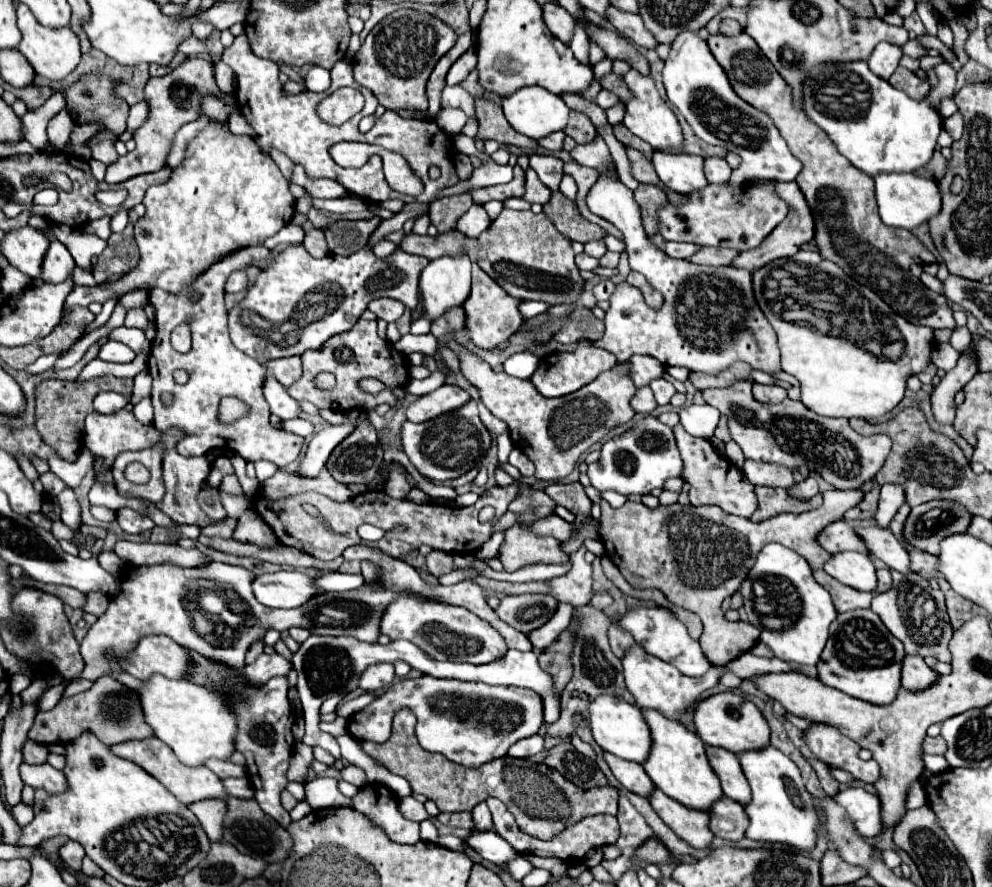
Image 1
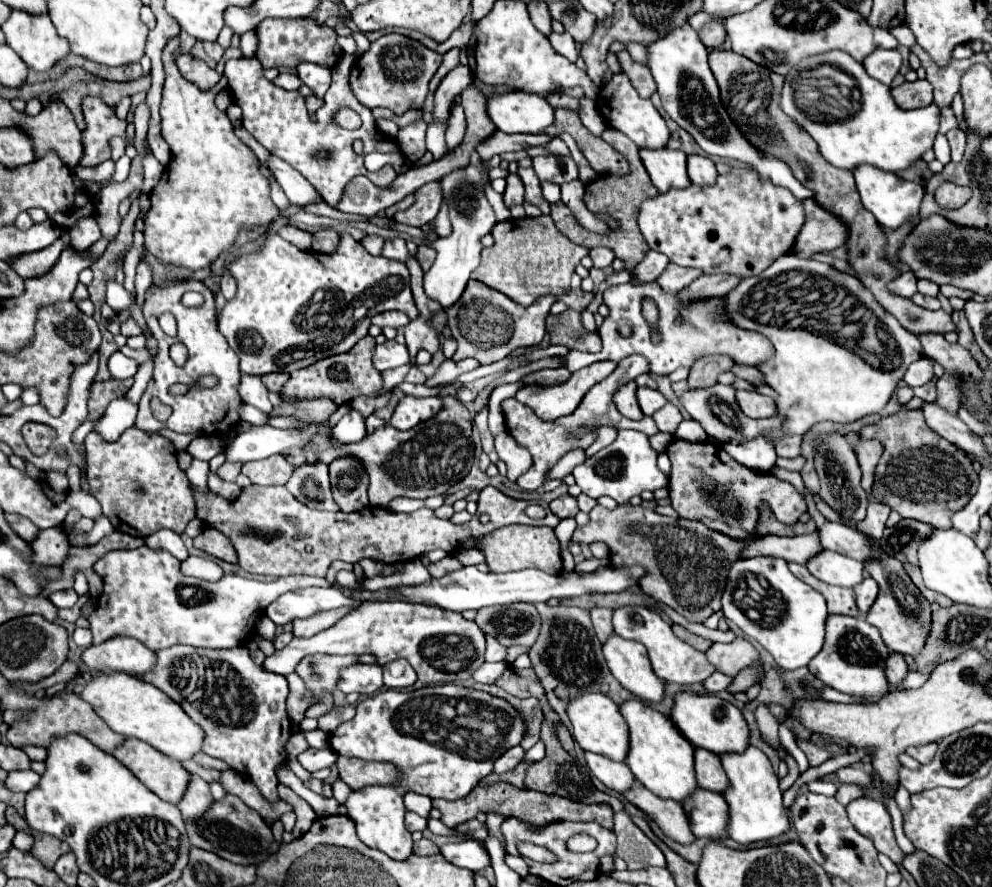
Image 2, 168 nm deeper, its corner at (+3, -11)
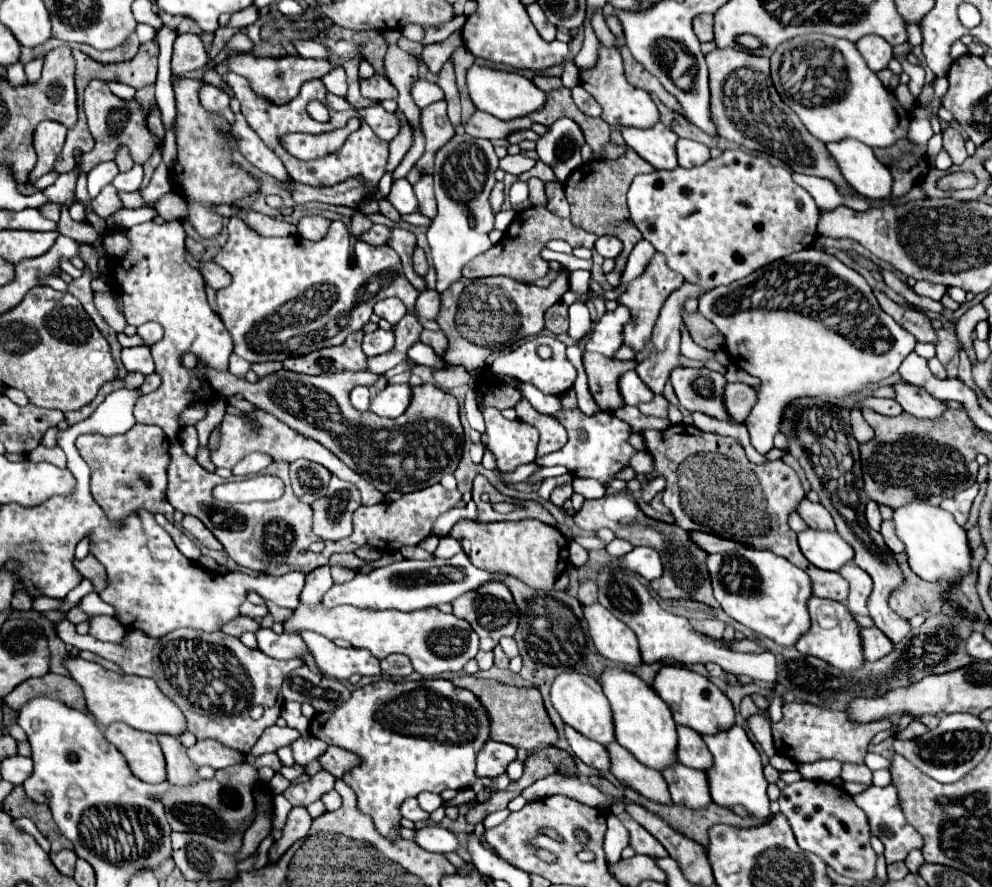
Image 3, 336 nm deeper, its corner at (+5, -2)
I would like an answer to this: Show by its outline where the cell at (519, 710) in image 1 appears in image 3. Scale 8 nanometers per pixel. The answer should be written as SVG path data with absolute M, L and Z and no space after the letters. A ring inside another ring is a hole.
M377 680L353 690L351 698L335 710L315 714L311 734L361 758L359 766L345 772L343 780L357 792L361 812L373 818L383 836L393 838L399 836L399 806L405 798L423 790L437 794L447 788L463 790L475 782L475 758L481 744L489 740L489 720L473 692L455 688L449 680Z

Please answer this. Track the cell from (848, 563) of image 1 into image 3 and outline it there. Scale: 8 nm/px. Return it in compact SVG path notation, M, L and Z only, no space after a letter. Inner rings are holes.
M807 528L797 534L803 556L821 570L839 570L853 560L853 548L837 532Z

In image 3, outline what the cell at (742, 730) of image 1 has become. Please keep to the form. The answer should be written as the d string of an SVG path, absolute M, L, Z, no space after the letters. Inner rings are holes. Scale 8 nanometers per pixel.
M663 666L653 680L653 690L669 706L677 724L685 724L699 734L717 734L735 722L735 712L729 698L713 682L709 682L709 678L687 670L685 666Z

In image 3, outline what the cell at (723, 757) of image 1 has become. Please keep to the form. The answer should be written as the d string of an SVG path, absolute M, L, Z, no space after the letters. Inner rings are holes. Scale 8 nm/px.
M677 726L677 760L697 770L705 770L713 764L701 734L693 732L689 726Z

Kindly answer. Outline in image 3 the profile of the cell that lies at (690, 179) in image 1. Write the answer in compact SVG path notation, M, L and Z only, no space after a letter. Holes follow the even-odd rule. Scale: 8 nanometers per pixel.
M657 122L651 128L621 128L623 140L629 148L633 148L643 160L647 160L657 170L673 170L677 168L675 144L677 134L671 132L665 124Z

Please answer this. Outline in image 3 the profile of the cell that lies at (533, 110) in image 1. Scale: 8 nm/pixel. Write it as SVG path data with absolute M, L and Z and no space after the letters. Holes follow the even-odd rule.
M473 64L467 70L467 88L469 88L469 96L471 96L471 102L475 104L475 108L483 110L499 120L513 120L513 118L537 112L543 106L545 96L547 96L543 90L539 90L531 80L527 80L521 74L495 70L489 66L479 66L479 64Z

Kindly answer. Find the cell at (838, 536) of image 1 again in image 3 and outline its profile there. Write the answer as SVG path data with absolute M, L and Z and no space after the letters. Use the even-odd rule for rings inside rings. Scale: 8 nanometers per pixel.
M689 532L689 538L701 548L705 550L707 554L711 552L725 552L725 550L733 550L733 548L741 548L743 544L737 544L733 540L727 540L727 538L721 538L721 536L715 536L715 534L709 534L709 532Z

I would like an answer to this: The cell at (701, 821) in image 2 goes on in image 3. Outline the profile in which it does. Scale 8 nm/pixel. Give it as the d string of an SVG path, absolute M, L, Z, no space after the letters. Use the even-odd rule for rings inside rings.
M673 762L671 766L661 770L671 800L675 804L685 804L689 808L703 808L709 800L709 784L705 784L705 772L689 768L681 762Z

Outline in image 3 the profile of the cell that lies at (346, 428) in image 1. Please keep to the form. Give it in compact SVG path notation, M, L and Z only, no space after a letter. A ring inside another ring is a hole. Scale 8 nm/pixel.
M357 386L353 388L351 392L351 404L357 408L357 410L369 410L369 388L367 386Z

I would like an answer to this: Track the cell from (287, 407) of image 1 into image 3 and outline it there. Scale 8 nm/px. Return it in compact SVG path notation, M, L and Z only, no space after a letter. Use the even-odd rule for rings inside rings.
M233 354L233 356L231 356L231 360L229 360L229 372L233 372L235 376L245 378L245 372L247 372L249 368L251 368L251 364L249 364L247 360L239 358L237 354Z

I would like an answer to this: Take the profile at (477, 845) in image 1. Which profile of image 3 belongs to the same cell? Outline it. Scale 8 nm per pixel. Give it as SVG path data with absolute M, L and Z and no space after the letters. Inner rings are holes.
M425 826L415 830L415 842L429 852L455 852L459 846L453 832L441 826Z

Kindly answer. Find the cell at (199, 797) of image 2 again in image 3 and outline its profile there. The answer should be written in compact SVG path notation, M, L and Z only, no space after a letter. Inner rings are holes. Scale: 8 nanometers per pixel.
M159 734L157 740L159 740L159 746L165 756L169 784L175 784L175 786L193 784L197 780L197 768L189 760L185 746L179 742L179 738L169 736L169 734Z

